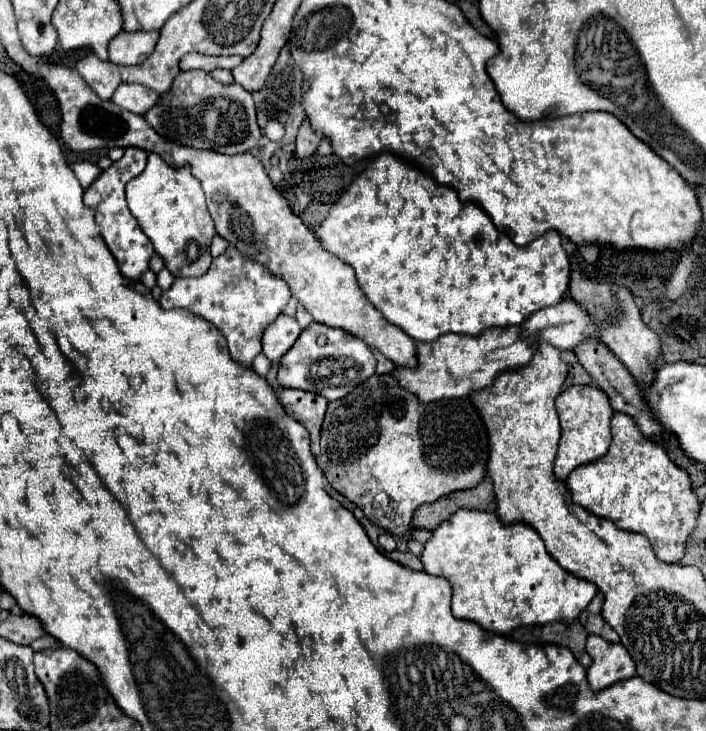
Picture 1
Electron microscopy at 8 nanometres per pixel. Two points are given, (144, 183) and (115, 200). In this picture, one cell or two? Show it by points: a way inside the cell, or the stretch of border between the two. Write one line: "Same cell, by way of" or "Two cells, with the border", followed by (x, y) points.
Two cells, with the border (148, 153), (145, 170), (126, 185), (125, 194), (129, 210), (137, 219), (141, 230), (145, 232), (153, 243), (155, 253)

